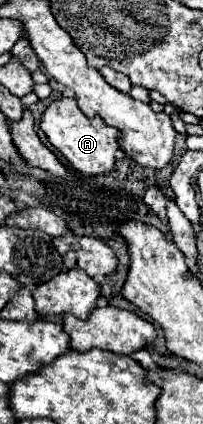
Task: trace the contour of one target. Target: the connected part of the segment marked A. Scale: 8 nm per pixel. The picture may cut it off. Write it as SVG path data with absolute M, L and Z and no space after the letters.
M57 98L53 100L41 116L39 128L45 132L49 142L67 158L75 172L85 176L101 176L115 168L115 152L119 150L121 130L105 126L101 118L87 118L75 98Z

